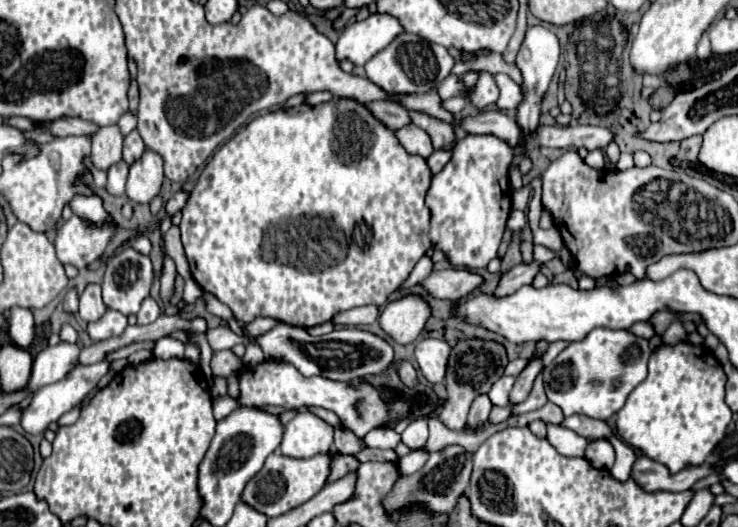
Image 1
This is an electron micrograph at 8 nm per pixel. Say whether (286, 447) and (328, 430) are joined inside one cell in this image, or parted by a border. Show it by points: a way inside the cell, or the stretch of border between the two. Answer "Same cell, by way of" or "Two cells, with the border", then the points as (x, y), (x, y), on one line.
Same cell, by way of (306, 429)

